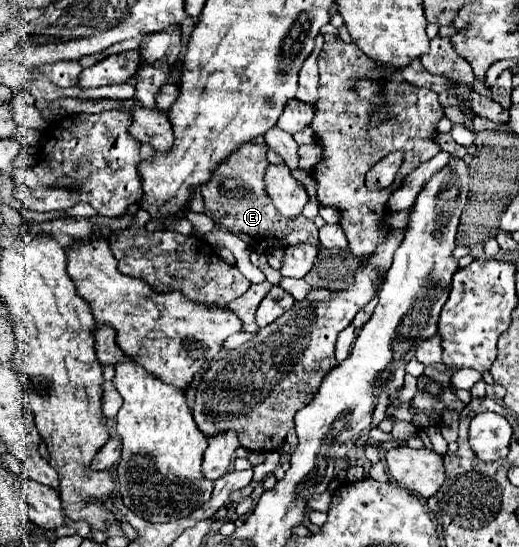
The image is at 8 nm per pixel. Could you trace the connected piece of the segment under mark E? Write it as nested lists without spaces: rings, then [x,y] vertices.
[[[250,142],[218,166],[218,170],[212,176],[212,182],[200,188],[204,196],[204,214],[210,216],[220,228],[226,228],[238,238],[242,238],[250,246],[250,250],[258,254],[266,254],[274,248],[286,248],[300,242],[320,246],[316,238],[318,228],[312,220],[308,220],[306,216],[302,216],[302,222],[300,216],[284,218],[268,198],[264,190],[264,170],[268,168],[266,150],[266,144]]]

